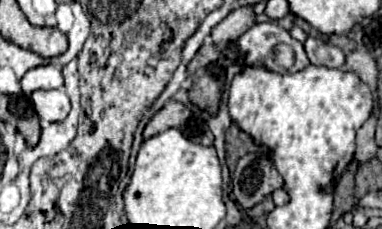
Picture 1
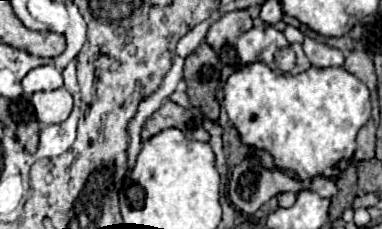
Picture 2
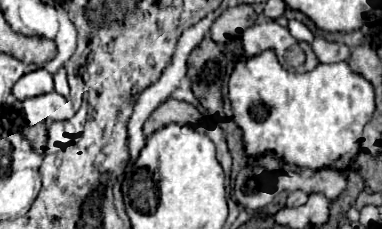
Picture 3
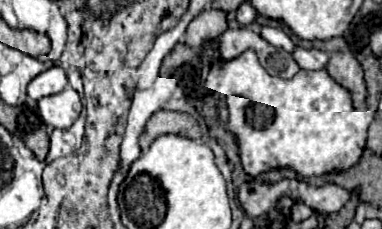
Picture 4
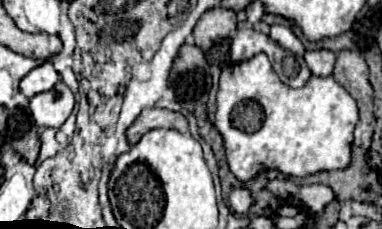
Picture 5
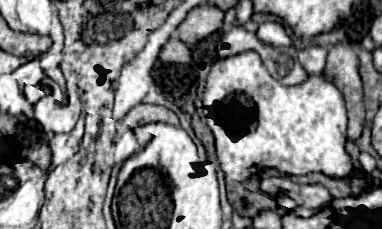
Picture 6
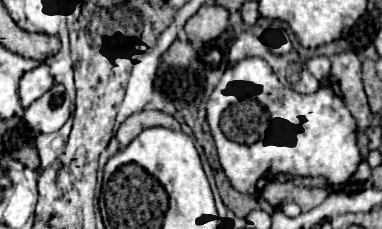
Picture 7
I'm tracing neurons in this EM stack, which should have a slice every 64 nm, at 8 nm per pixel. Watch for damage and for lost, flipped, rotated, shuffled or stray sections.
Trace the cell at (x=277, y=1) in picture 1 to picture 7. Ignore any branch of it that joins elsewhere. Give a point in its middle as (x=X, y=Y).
(x=249, y=11)

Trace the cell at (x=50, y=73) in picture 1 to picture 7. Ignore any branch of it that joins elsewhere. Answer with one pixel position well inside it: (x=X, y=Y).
(x=35, y=84)

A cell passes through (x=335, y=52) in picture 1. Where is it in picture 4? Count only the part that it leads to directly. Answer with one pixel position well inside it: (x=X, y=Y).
(x=310, y=60)

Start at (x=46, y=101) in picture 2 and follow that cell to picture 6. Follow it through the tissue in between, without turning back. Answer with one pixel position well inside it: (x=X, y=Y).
(x=58, y=114)

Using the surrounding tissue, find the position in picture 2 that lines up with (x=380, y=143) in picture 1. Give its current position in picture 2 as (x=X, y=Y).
(x=381, y=143)

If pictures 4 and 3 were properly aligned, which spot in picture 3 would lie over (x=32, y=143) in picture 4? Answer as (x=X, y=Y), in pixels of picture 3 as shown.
(x=32, y=138)

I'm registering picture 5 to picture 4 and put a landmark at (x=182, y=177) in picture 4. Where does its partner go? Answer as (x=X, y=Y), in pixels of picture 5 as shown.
(x=175, y=171)

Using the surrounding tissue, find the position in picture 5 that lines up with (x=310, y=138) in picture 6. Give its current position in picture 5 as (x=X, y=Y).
(x=317, y=137)

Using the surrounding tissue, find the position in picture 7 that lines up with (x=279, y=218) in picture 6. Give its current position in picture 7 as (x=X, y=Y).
(x=270, y=218)

